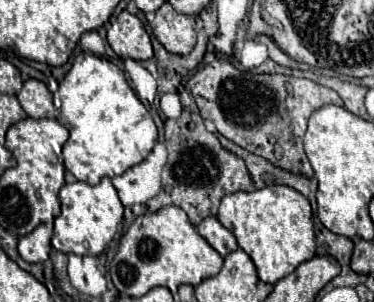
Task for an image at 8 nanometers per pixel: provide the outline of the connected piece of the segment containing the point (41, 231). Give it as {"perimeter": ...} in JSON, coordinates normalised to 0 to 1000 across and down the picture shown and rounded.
{"perimeter":[[[118,742],[102,748],[96,762],[86,762],[80,775],[59,781],[48,795],[48,834],[53,834],[53,848],[70,868],[86,868],[86,874],[123,868],[128,841],[134,841],[134,821],[139,821],[134,781],[139,781],[139,768]]]}

